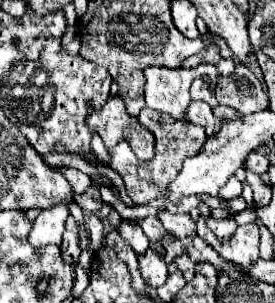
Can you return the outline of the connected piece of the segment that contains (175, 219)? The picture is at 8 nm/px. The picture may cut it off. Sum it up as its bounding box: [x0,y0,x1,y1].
[158,210,196,238]

